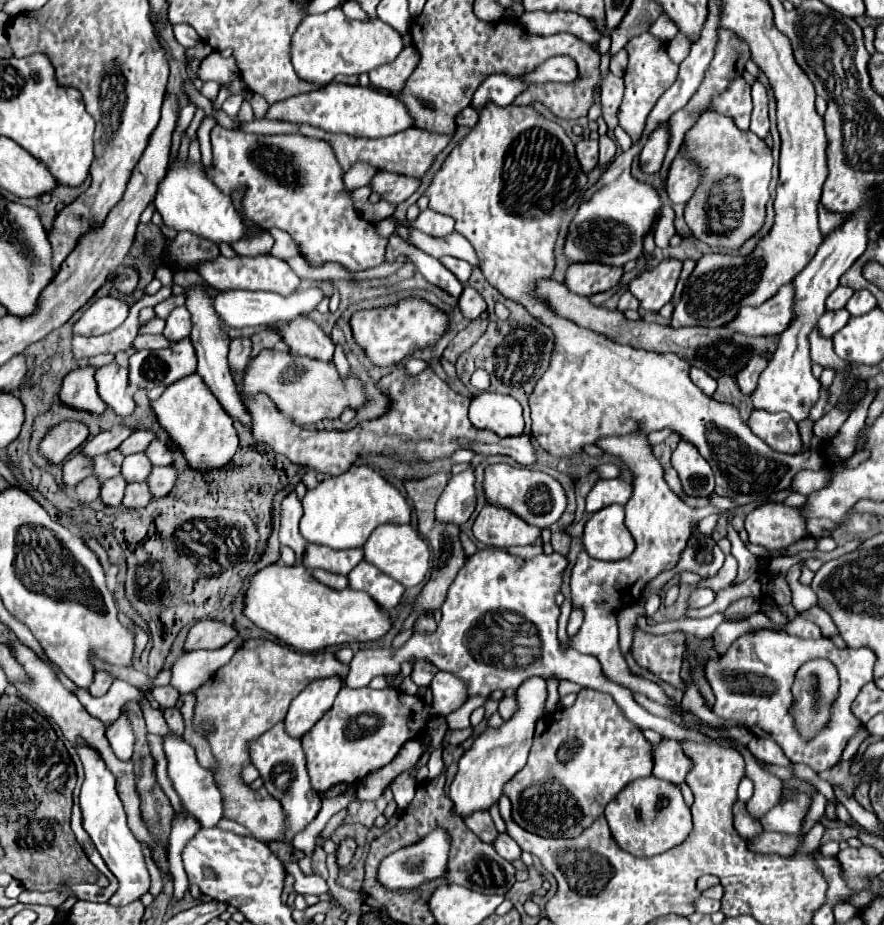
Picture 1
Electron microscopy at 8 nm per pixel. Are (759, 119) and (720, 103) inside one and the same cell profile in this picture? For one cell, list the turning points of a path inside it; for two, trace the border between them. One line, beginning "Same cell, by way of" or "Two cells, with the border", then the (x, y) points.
Two cells, with the border (749, 129), (751, 112), (753, 109), (751, 96), (752, 85)

